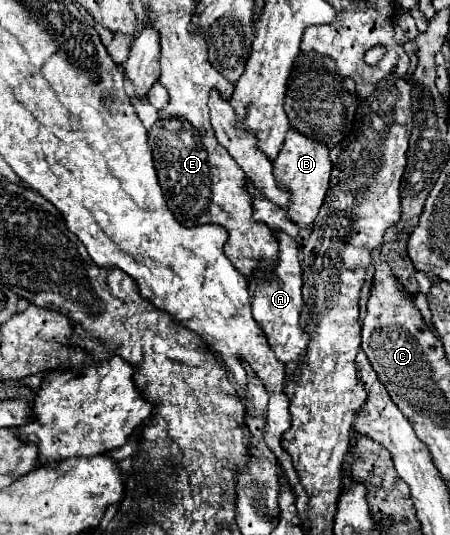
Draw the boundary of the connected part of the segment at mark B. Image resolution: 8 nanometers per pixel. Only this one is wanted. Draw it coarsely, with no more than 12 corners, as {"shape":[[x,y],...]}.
{"shape":[[297,130],[273,162],[293,192],[293,222],[309,228],[331,176],[329,148]]}

